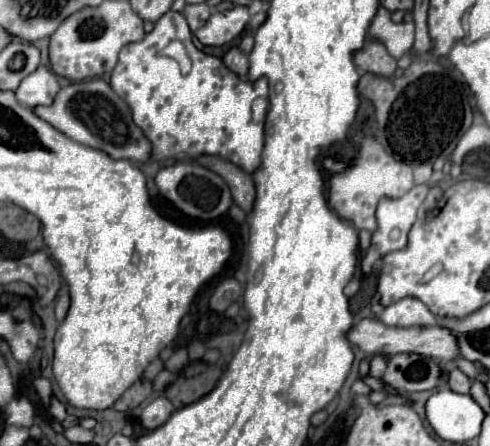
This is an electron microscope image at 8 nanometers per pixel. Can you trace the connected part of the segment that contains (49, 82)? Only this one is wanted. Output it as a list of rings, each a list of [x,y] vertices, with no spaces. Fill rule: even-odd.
[[[37,66],[37,70],[33,74],[29,74],[29,78],[21,80],[21,86],[15,90],[17,100],[23,106],[47,106],[53,102],[55,94],[59,92],[59,82],[57,76],[47,68],[47,66]]]

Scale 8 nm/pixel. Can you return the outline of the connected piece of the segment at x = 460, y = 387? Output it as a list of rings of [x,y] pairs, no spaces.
[[[451,366],[451,370],[449,370],[449,388],[457,390],[457,392],[469,392],[471,380],[461,370],[457,370],[457,366]]]

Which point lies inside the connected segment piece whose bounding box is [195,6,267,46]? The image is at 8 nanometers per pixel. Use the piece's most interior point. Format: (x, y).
(222, 27)

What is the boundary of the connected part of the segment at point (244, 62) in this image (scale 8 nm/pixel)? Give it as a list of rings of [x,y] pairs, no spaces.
[[[233,46],[233,48],[223,56],[223,62],[225,62],[227,68],[233,70],[235,74],[239,74],[239,76],[247,76],[249,60],[247,60],[247,56],[245,56],[237,46]]]

